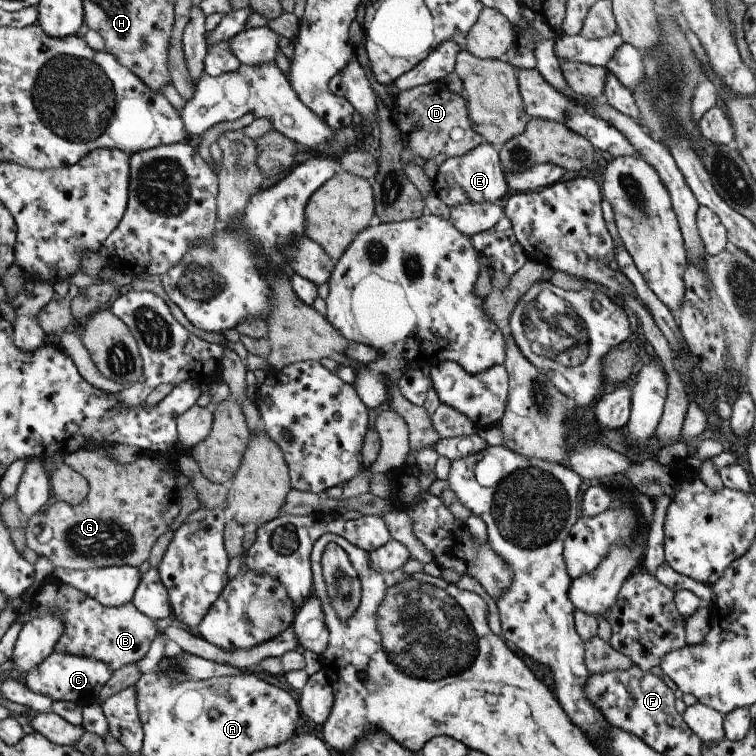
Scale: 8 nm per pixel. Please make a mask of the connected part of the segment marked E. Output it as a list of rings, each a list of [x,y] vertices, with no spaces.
[[[484,141],[480,146],[461,157],[449,157],[439,167],[433,190],[446,204],[455,207],[466,203],[503,203],[510,194],[505,174],[501,167],[499,151]]]

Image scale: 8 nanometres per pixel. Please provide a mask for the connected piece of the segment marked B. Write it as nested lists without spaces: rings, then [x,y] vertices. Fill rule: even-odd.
[[[52,574],[31,594],[29,606],[23,613],[16,612],[22,626],[33,618],[53,613],[65,624],[64,632],[54,647],[56,652],[96,659],[112,671],[142,660],[154,637],[162,633],[154,621],[142,614],[132,601],[117,607],[104,606],[81,590],[56,580]]]

